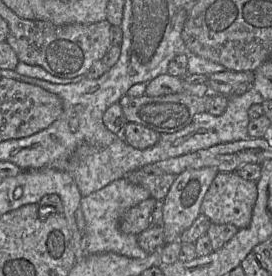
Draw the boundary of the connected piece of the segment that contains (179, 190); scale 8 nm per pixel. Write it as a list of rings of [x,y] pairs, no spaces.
[[[216,168],[186,170],[176,176],[163,199],[164,243],[178,240],[201,214],[201,203],[219,173]]]

